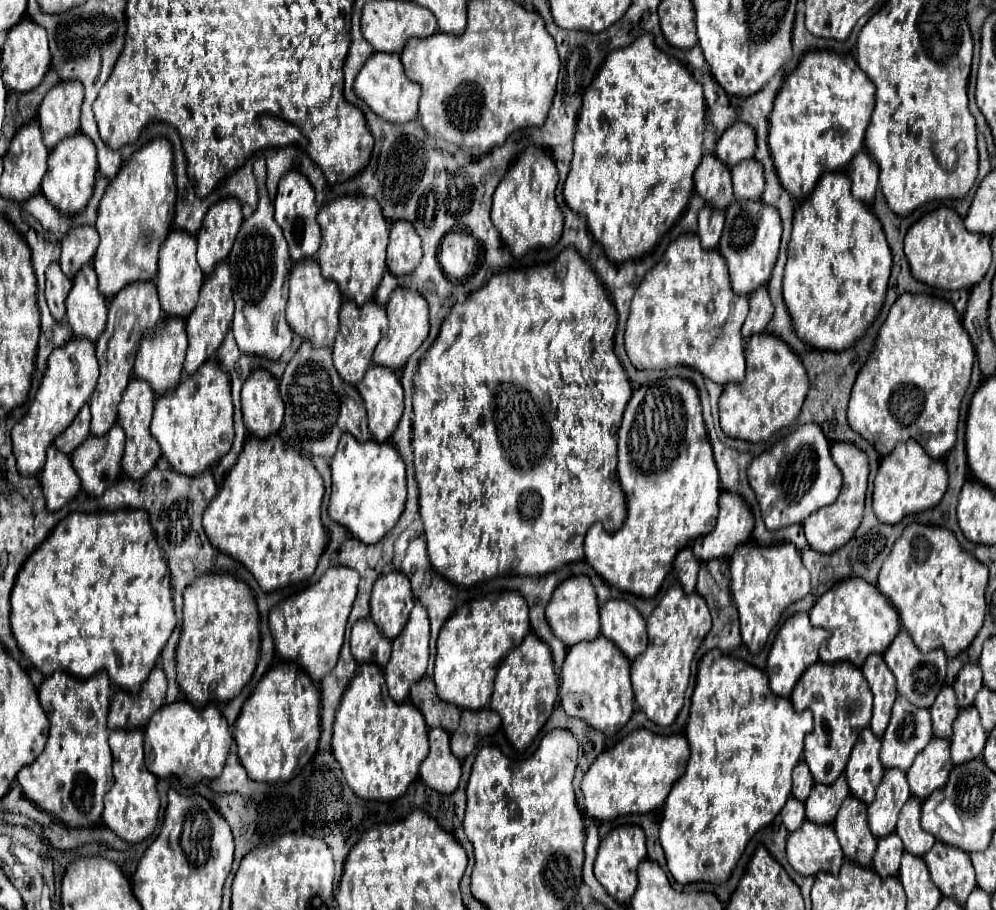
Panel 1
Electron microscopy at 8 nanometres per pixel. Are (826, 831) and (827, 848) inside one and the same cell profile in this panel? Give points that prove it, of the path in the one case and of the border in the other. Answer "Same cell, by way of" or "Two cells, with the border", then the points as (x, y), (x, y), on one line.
Same cell, by way of (832, 845)

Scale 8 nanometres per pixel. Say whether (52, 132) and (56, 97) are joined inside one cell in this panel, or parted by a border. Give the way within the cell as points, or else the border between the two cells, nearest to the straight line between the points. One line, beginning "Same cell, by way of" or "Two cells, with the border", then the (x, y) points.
Same cell, by way of (60, 134)

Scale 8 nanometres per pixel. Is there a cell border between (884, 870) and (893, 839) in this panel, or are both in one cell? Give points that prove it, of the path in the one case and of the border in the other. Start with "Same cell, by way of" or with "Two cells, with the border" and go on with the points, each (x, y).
Same cell, by way of (879, 867), (882, 852)

